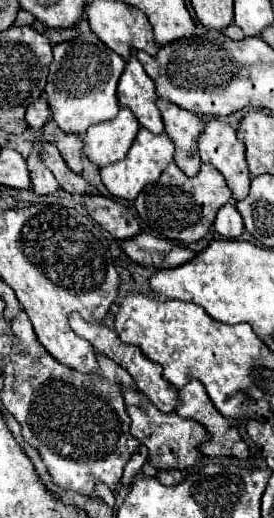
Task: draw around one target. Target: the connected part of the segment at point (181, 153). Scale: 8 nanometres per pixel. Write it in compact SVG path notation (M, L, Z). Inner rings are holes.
M158 100L158 108L162 112L166 134L176 146L174 162L186 176L196 176L202 164L196 148L198 148L198 138L204 132L206 124L196 114L172 102Z

